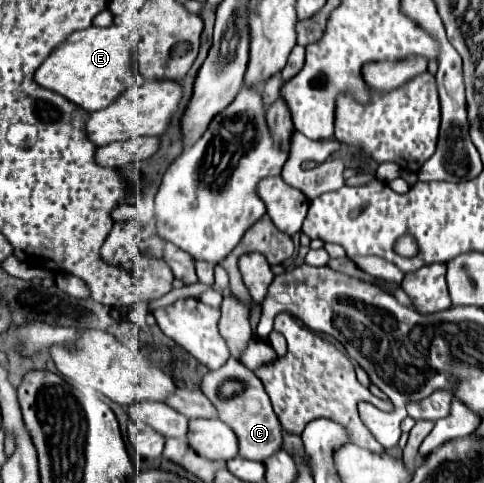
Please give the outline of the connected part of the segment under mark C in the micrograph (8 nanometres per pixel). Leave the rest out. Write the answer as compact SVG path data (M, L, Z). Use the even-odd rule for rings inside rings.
M229 359L221 369L217 371L209 371L203 381L201 381L201 391L209 397L209 401L217 407L219 419L223 423L227 423L239 437L239 455L243 459L251 459L251 461L265 461L269 455L275 455L281 449L281 423L277 419L277 415L271 409L271 401L265 393L265 387L261 383L261 379L257 379L257 375L249 369L243 367L243 363L239 359ZM225 379L239 379L245 383L245 391L239 395L233 395L229 399L223 399L217 389L221 387L221 383Z

